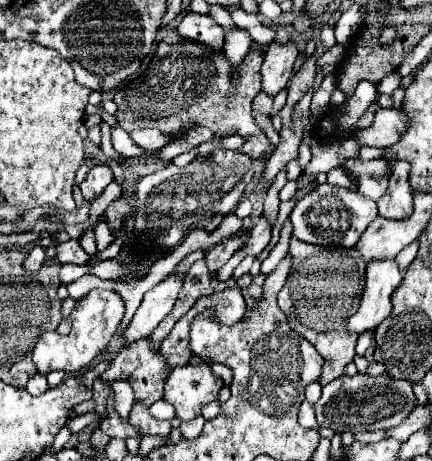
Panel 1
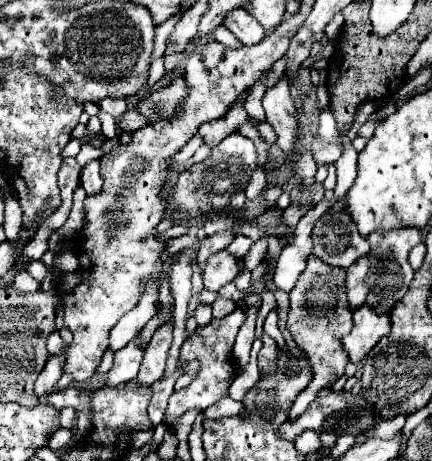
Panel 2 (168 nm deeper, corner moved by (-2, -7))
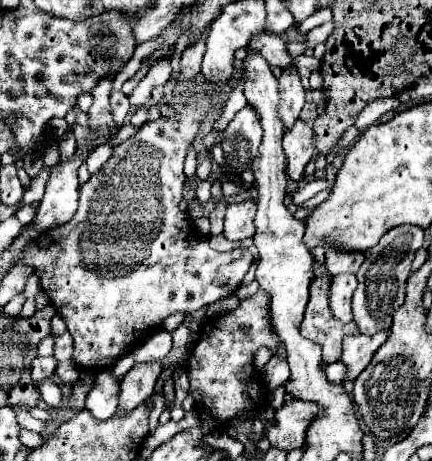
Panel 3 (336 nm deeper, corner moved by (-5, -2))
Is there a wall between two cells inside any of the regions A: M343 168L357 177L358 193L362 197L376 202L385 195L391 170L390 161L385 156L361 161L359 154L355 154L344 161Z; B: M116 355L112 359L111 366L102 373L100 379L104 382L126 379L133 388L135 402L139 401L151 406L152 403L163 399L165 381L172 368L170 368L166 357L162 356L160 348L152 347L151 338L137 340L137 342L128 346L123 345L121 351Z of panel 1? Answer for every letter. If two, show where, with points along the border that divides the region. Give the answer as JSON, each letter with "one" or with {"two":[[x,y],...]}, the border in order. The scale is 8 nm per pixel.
{"A":"one","B":"one"}

